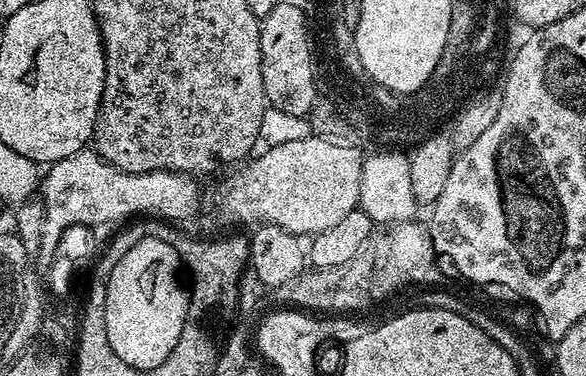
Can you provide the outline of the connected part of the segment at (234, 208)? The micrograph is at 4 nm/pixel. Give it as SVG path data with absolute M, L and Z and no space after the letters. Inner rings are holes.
M312 136L270 145L264 151L246 160L226 183L221 193L221 213L227 220L248 227L274 225L288 233L312 235L335 227L339 219L358 208L363 157L356 148Z

